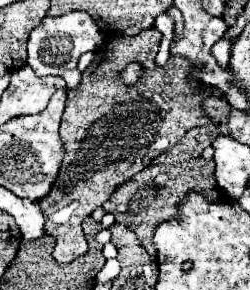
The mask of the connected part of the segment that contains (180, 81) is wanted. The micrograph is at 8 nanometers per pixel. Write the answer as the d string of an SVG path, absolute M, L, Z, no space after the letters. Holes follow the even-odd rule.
M157 28L139 32L135 36L121 34L117 38L107 38L107 42L103 42L95 50L91 66L85 72L81 72L81 84L75 90L67 92L67 108L61 120L65 160L51 194L39 202L41 208L45 208L47 216L45 234L57 240L57 262L71 262L87 252L87 240L83 236L81 222L105 200L109 200L117 186L121 186L125 180L133 178L137 172L147 168L153 158L171 150L181 140L181 136L185 136L187 130L211 122L211 118L203 112L203 100L211 96L221 98L223 92L215 86L207 86L191 78L193 64L183 56L169 56L165 66L157 66L155 56L159 52L159 42L161 32ZM131 62L139 62L143 66L143 74L141 80L137 80L137 84L127 86L121 82L121 72Z

